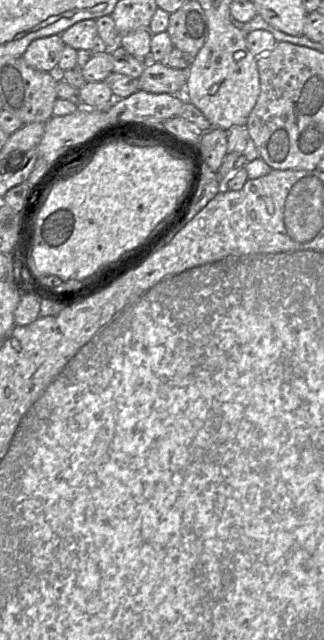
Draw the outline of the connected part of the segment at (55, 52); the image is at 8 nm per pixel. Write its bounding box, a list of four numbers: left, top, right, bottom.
[23,35,65,72]

